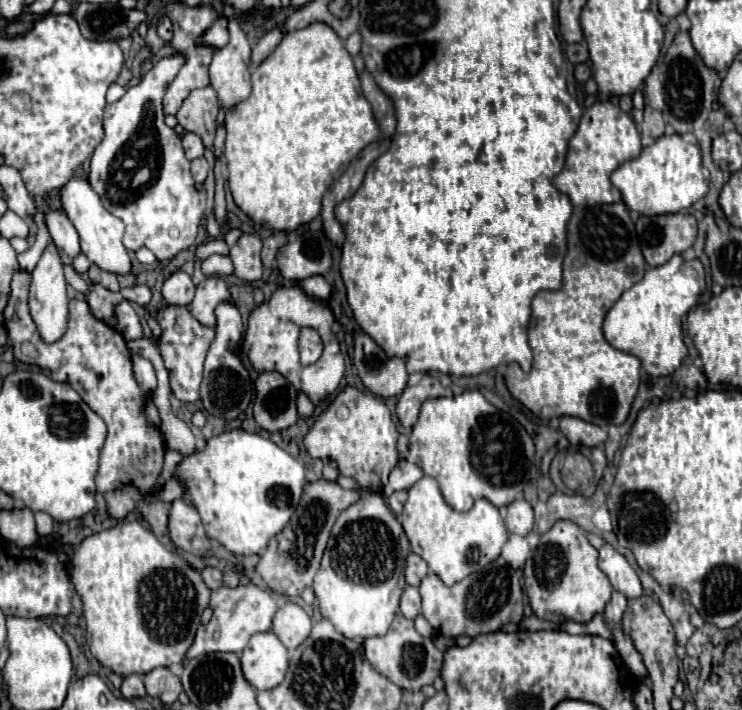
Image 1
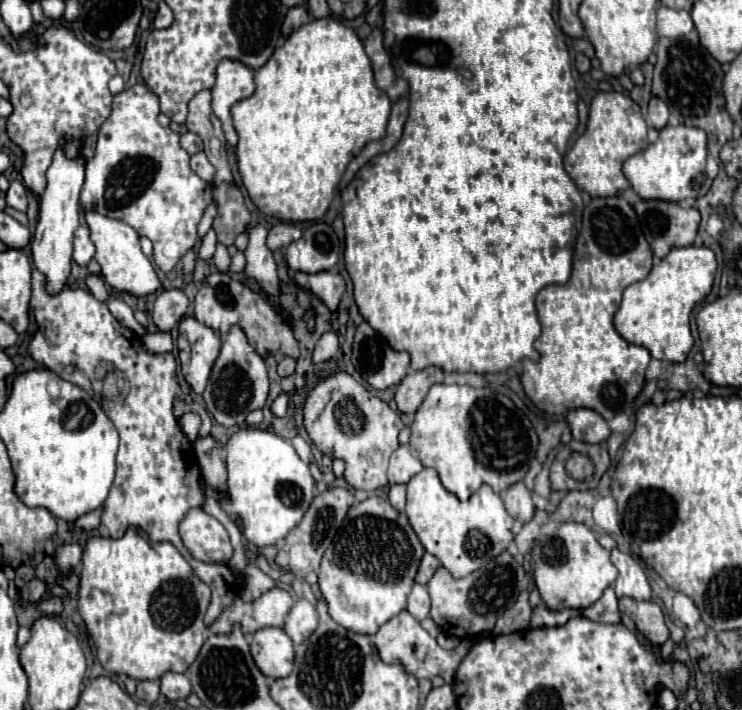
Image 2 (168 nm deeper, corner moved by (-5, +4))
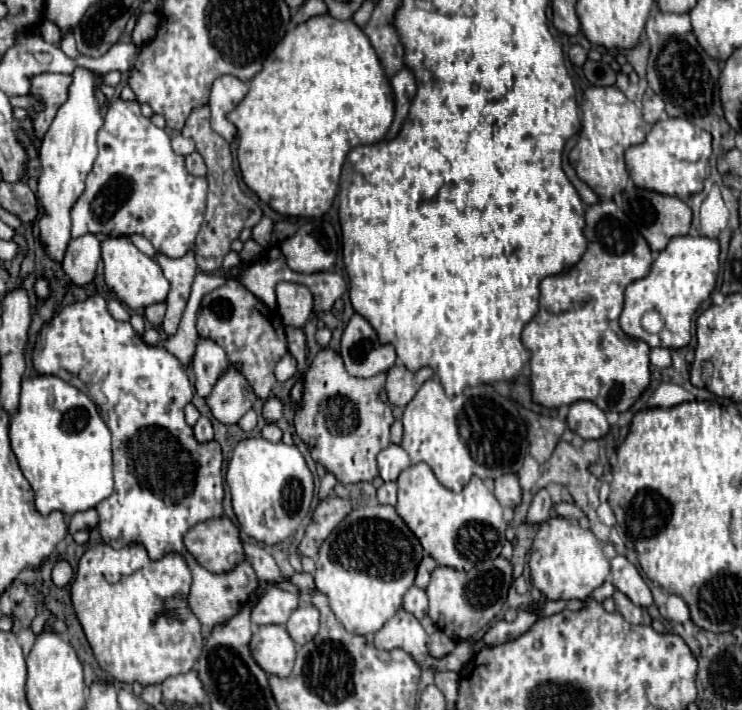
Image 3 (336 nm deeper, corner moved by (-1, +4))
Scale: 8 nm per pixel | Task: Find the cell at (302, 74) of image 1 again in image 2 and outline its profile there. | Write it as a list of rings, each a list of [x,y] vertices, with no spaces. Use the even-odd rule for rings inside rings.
[[[319,18],[319,20],[311,20],[307,22],[305,26],[297,28],[281,48],[277,48],[273,52],[273,56],[267,60],[267,64],[263,64],[261,68],[255,70],[255,92],[253,96],[245,98],[245,100],[239,100],[231,114],[233,114],[233,122],[235,122],[235,130],[239,134],[239,144],[237,144],[237,168],[239,168],[239,174],[241,174],[241,180],[243,180],[243,186],[249,194],[249,198],[253,200],[253,204],[263,212],[263,214],[269,214],[269,216],[275,216],[279,220],[285,220],[285,222],[305,222],[305,220],[319,220],[325,216],[331,200],[333,200],[333,194],[335,194],[335,188],[347,168],[347,164],[353,160],[355,152],[359,154],[361,148],[371,142],[371,140],[379,140],[385,136],[385,126],[387,126],[387,120],[389,120],[389,112],[391,112],[391,102],[387,98],[387,94],[383,90],[377,90],[375,82],[373,82],[373,70],[371,70],[371,62],[365,54],[365,48],[363,48],[363,42],[357,38],[357,34],[343,26],[341,22],[333,20],[333,18]]]

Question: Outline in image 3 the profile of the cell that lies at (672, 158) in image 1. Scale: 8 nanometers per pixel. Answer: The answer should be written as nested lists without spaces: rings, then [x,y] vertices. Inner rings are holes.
[[[667,118],[653,124],[645,142],[629,146],[625,150],[625,162],[633,182],[639,188],[657,190],[659,194],[673,194],[677,198],[689,198],[703,190],[705,166],[711,156],[711,134],[697,128],[685,118]]]

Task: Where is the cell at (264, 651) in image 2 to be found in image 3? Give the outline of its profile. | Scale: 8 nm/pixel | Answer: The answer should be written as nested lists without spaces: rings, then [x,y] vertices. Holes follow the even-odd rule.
[[[259,626],[251,638],[251,654],[267,674],[289,676],[295,664],[295,642],[285,626]]]

